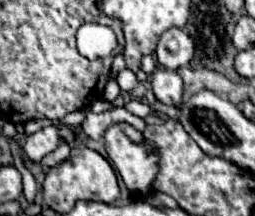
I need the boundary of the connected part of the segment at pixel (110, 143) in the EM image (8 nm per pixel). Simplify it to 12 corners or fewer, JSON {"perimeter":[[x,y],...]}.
{"perimeter":[[129,124],[107,128],[103,142],[125,186],[149,194],[157,158]]}

